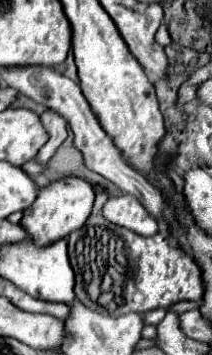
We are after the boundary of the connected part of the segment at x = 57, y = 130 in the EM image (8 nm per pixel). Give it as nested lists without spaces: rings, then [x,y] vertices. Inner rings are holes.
[[[47,109],[47,111],[41,113],[41,123],[45,125],[45,129],[47,129],[47,133],[49,133],[49,141],[47,141],[47,145],[39,151],[37,161],[47,163],[47,161],[51,159],[51,155],[55,153],[55,149],[57,149],[57,147],[65,141],[65,137],[67,137],[67,121],[65,121],[59,113]]]

